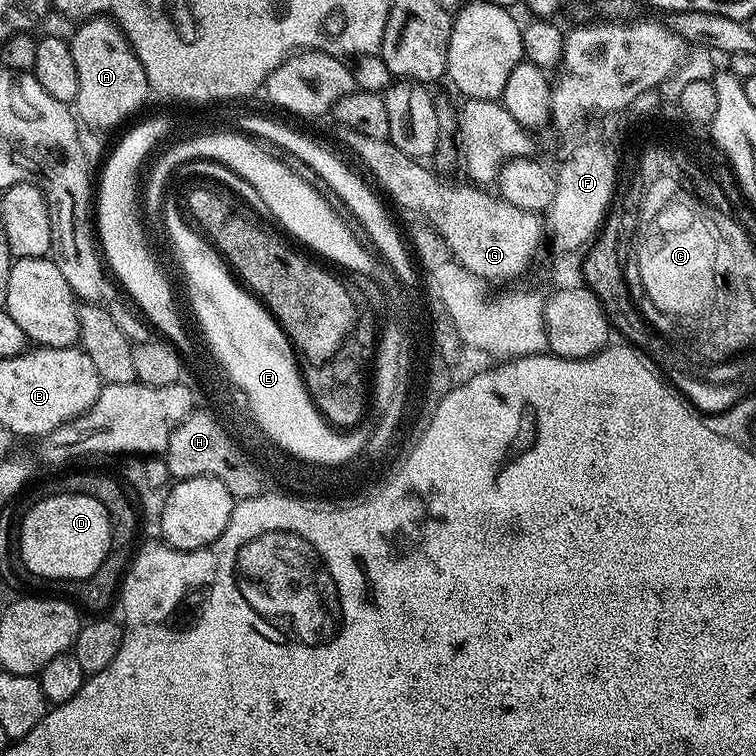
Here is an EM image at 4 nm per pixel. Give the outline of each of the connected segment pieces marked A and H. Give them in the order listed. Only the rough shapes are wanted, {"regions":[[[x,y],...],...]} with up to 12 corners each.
{"regions":[[[115,20],[70,36],[74,112],[112,128],[143,106],[146,70]],[[208,410],[170,434],[169,477],[213,476],[237,501],[260,496],[259,473]]]}

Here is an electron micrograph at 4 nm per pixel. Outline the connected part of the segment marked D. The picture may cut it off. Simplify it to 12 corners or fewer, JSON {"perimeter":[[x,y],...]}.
{"perimeter":[[89,496],[37,500],[18,560],[44,580],[84,580],[112,549]]}

